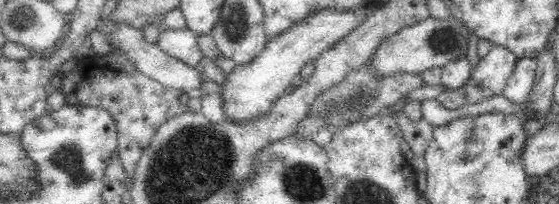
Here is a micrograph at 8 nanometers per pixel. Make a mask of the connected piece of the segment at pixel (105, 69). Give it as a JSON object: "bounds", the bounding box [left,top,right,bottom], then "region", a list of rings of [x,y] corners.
{"bounds":[60,47,189,180],"region":[[[114,47],[106,55],[80,56],[74,69],[62,77],[60,92],[68,106],[93,106],[106,111],[114,120],[117,130],[118,153],[125,177],[132,180],[136,164],[144,150],[152,144],[154,134],[168,120],[181,116],[188,109],[189,96],[185,91],[165,87],[157,80],[136,69],[136,63],[126,57],[122,49]]]}

